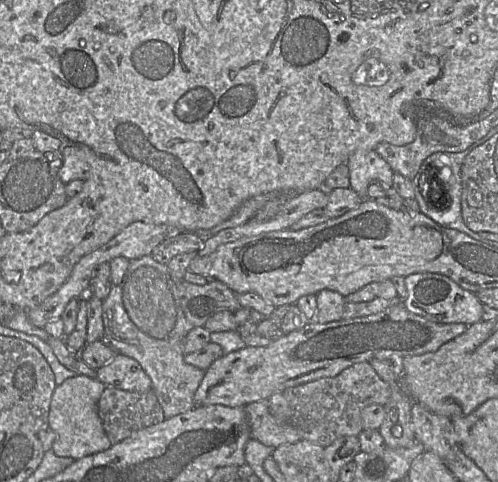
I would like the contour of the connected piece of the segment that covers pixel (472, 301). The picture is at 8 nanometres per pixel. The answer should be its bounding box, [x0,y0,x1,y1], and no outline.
[402,273,482,325]

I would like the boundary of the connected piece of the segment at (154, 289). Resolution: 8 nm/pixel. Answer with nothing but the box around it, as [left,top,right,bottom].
[102,255,205,419]

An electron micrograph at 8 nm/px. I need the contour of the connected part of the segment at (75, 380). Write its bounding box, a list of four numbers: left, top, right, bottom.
[48,375,112,460]

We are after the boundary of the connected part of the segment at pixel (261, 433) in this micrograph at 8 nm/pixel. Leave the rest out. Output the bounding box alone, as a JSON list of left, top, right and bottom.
[244,400,301,448]

